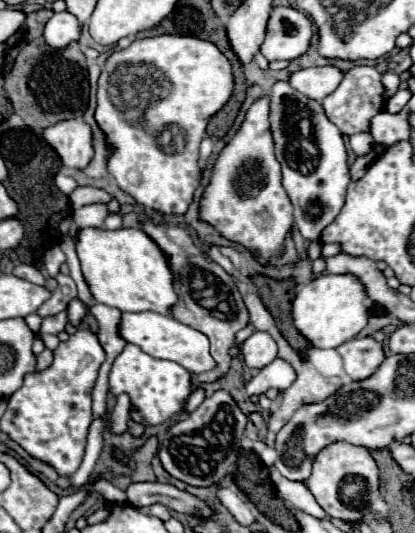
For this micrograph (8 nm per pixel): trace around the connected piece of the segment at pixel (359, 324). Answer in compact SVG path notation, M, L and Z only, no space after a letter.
M353 274L317 276L293 298L293 324L313 348L337 348L367 326L369 308L365 306L365 298L365 288Z

